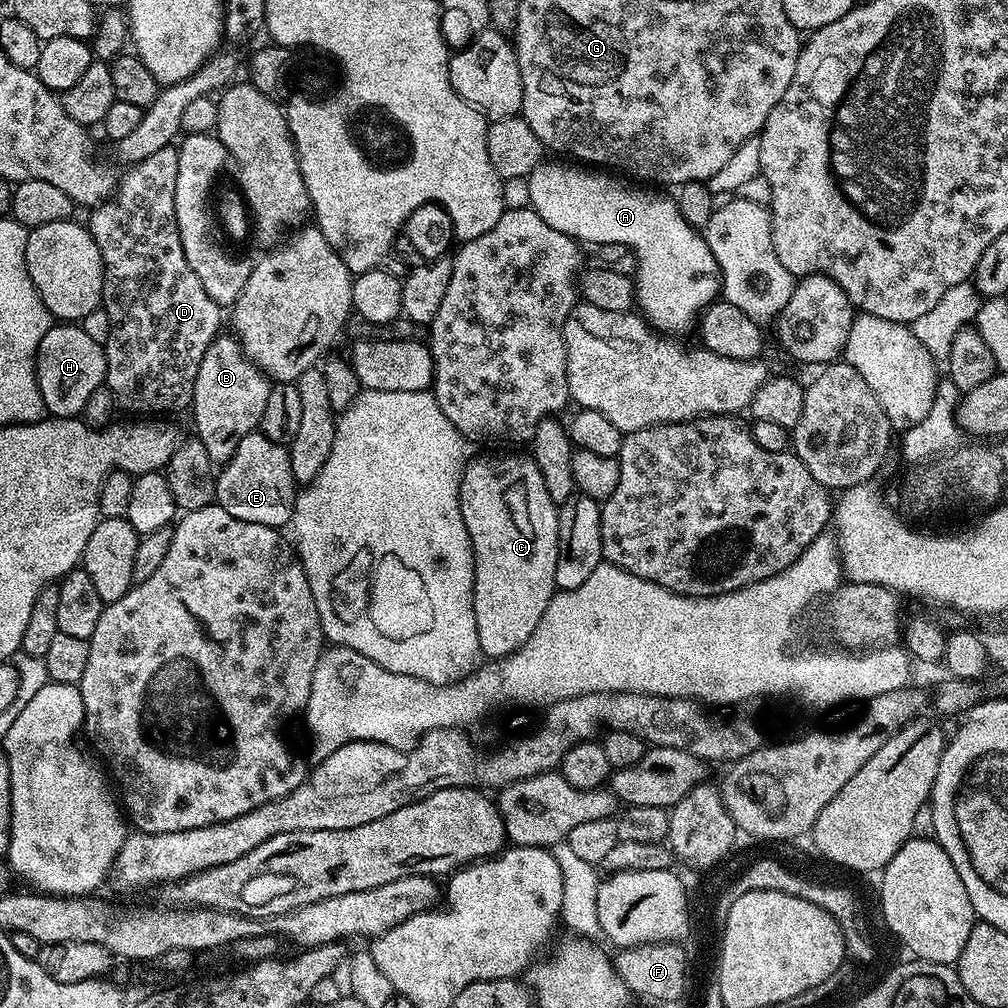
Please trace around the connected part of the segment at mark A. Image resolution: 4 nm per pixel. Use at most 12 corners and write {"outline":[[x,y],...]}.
{"outline":[[542,162],[531,208],[635,255],[636,304],[680,334],[722,292],[671,195]]}

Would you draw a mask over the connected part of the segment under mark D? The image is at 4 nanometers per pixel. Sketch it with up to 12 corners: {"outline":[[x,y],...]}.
{"outline":[[169,146],[86,227],[104,263],[106,387],[192,403],[221,305],[178,238]]}

